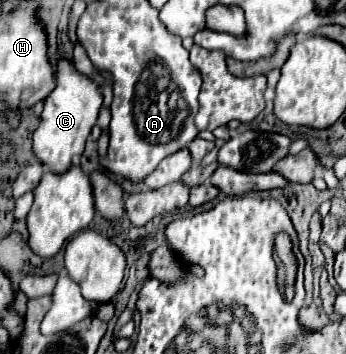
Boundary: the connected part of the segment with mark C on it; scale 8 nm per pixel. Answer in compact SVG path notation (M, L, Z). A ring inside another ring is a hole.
M60 58L56 64L56 88L44 100L44 110L40 116L40 126L32 138L32 150L36 158L52 172L66 172L82 152L92 126L96 124L102 106L102 88L90 80L86 74L78 72L72 60Z

